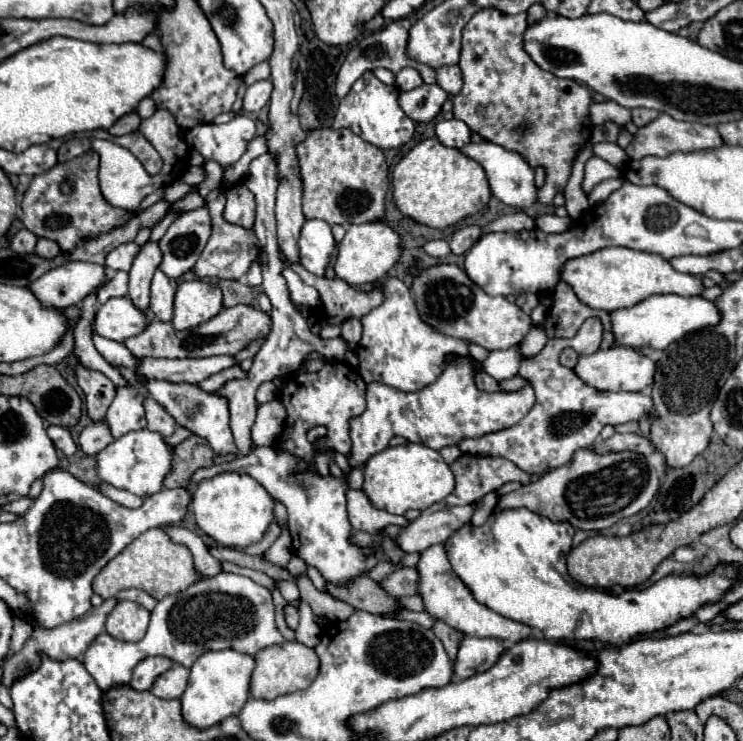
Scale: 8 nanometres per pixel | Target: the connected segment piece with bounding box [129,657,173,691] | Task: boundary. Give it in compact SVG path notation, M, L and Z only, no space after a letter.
M145 657L135 669L133 669L133 679L131 679L131 687L137 691L147 691L151 689L153 681L165 673L167 669L171 669L173 661L167 657Z

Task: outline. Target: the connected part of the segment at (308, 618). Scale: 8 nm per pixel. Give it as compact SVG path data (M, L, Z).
M299 599L299 613L301 613L301 621L299 621L299 627L295 629L297 641L313 649L313 647L319 643L321 629L319 629L319 625L315 623L315 615L313 615L309 603L303 601L303 599Z

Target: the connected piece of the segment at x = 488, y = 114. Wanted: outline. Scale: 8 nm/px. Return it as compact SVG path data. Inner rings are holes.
M479 9L479 13L471 17L471 21L463 29L461 39L459 67L463 73L463 89L453 97L453 115L455 119L465 121L483 139L521 153L531 167L543 165L547 169L547 179L539 189L539 203L551 205L553 197L563 191L569 181L573 159L581 147L579 143L587 143L591 137L591 93L577 81L559 79L553 73L539 69L539 65L535 65L535 61L527 57L527 51L523 49L523 29L527 29L525 19L525 13L507 15L499 13L499 9Z

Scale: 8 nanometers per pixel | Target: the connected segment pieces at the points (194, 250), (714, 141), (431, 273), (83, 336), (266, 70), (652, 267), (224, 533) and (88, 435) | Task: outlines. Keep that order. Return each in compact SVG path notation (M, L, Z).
M207 207L181 213L161 237L159 245L163 261L159 269L169 277L177 279L195 267L211 233L211 217Z
M661 113L655 121L651 121L649 125L641 127L633 141L629 143L629 147L625 149L627 155L631 159L643 159L647 155L655 155L655 157L667 157L671 153L693 153L699 149L717 149L719 145L723 145L723 139L719 137L717 127L709 127L709 125L699 125L699 123L687 123L687 121L673 121L673 117L669 117L667 113Z
M437 265L413 273L413 299L423 321L427 321L433 329L457 339L473 341L487 351L517 347L533 329L527 313L523 313L515 303L509 303L505 297L487 295L457 265Z
M89 295L83 299L83 309L81 309L81 317L75 325L75 349L73 349L73 355L77 357L79 365L83 365L85 369L95 369L103 375L107 375L117 387L123 387L123 385L129 385L129 381L123 381L123 375L119 373L117 367L109 365L99 353L97 349L93 347L93 341L91 341L91 325L93 325L93 317L95 317L95 303L97 303L97 297L95 295Z
M259 63L259 65L255 65L255 67L243 77L243 81L245 81L247 85L253 85L253 83L263 81L263 79L269 79L269 77L271 77L271 65L269 65L269 63Z
M607 247L591 255L571 259L565 263L561 271L561 279L573 287L573 291L585 305L605 311L633 307L657 293L677 293L689 297L689 295L701 295L705 291L699 275L679 273L673 269L673 265L667 259L655 253L645 253L625 247Z
M221 473L199 483L191 501L197 525L203 533L223 547L245 549L263 539L267 527L275 521L275 501L253 477L239 473Z
M105 421L103 423L95 423L95 425L89 425L87 429L83 429L83 433L79 435L79 445L83 449L85 455L91 455L95 457L99 451L103 451L109 443L113 441Z

